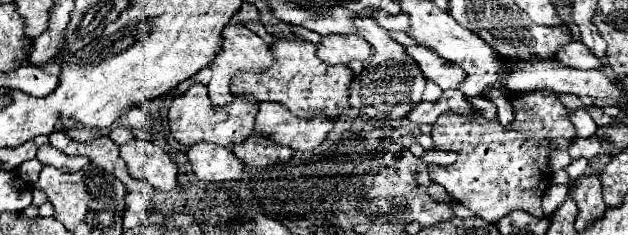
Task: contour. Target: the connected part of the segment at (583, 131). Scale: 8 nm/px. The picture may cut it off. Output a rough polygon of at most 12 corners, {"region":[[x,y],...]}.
{"region":[[587,110],[571,112],[579,138],[589,138],[597,124]]}

